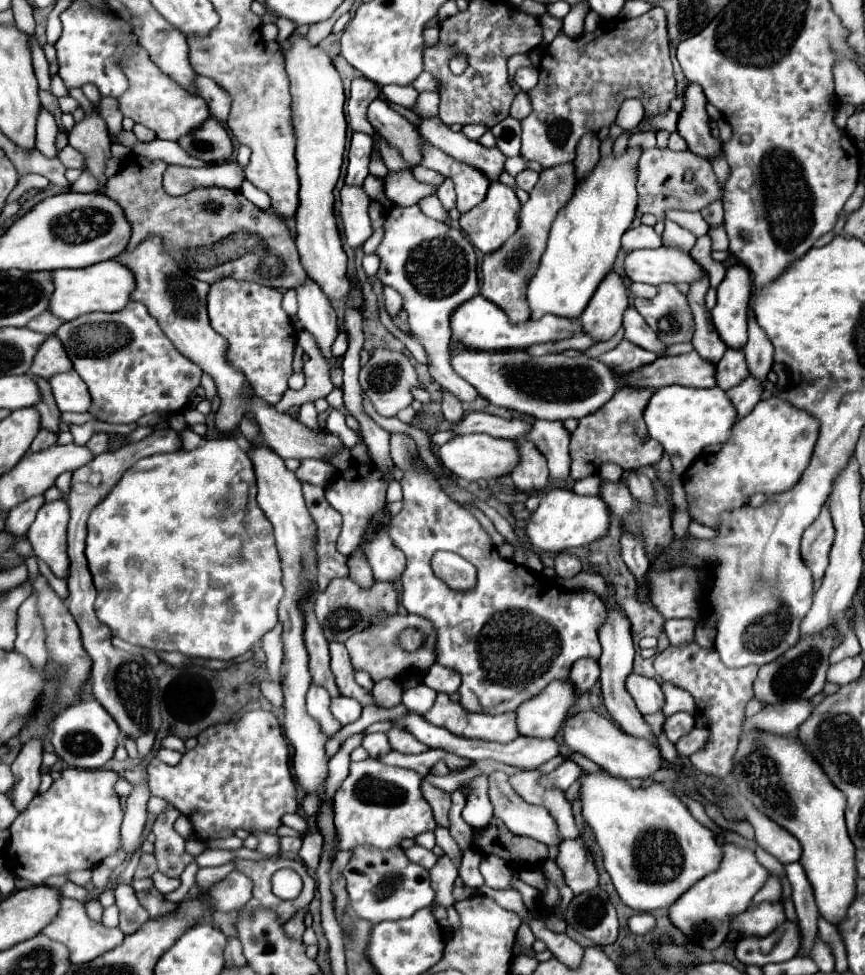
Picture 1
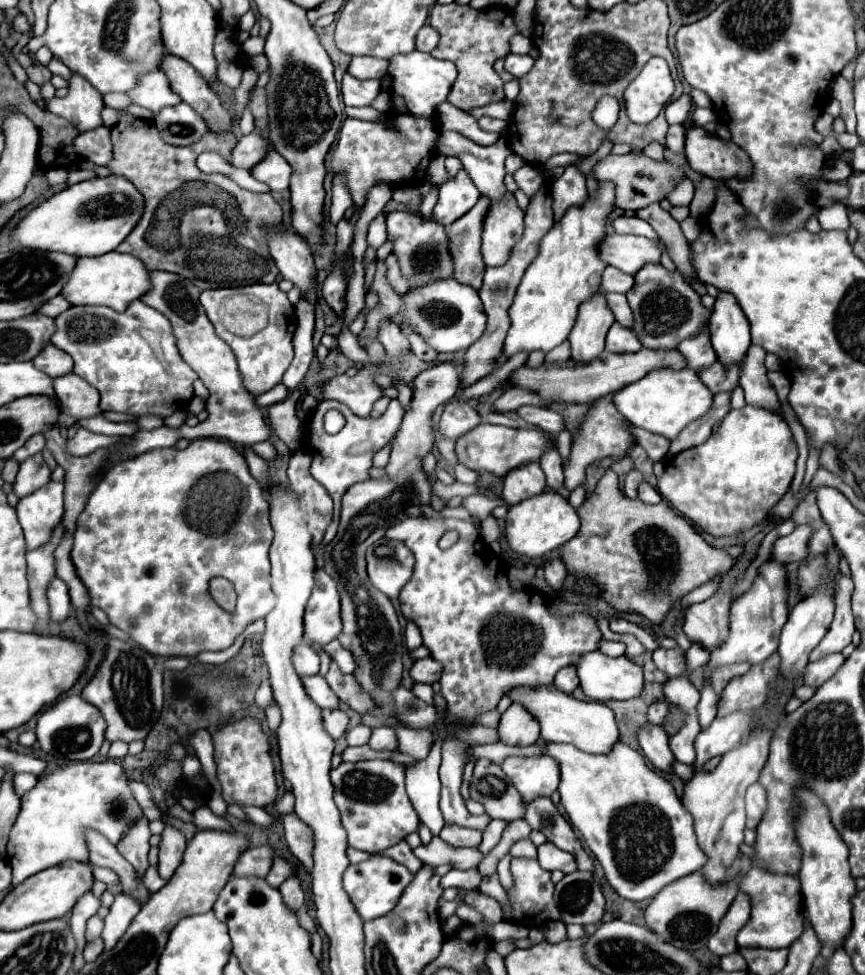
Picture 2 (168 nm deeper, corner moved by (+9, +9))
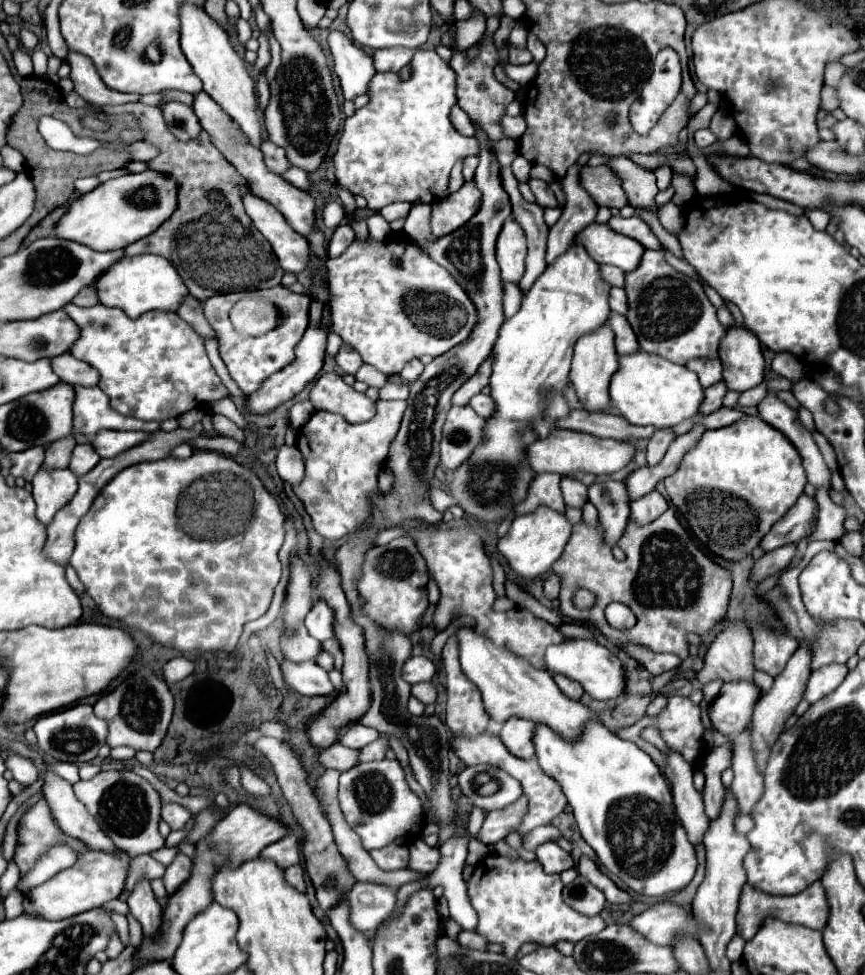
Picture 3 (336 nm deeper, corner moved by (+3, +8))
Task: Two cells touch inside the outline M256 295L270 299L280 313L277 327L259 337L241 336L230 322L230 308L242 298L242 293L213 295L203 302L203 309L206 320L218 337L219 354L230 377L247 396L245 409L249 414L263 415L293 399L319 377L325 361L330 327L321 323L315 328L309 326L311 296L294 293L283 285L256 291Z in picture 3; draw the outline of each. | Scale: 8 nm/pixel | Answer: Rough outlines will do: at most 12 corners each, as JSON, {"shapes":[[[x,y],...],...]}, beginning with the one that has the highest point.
{"shapes":[[[283,285],[256,291],[280,323],[241,336],[230,308],[242,293],[203,302],[220,357],[246,396],[291,366],[308,329],[311,296]],[[308,326],[291,366],[247,396],[263,415],[315,382],[330,327]]]}

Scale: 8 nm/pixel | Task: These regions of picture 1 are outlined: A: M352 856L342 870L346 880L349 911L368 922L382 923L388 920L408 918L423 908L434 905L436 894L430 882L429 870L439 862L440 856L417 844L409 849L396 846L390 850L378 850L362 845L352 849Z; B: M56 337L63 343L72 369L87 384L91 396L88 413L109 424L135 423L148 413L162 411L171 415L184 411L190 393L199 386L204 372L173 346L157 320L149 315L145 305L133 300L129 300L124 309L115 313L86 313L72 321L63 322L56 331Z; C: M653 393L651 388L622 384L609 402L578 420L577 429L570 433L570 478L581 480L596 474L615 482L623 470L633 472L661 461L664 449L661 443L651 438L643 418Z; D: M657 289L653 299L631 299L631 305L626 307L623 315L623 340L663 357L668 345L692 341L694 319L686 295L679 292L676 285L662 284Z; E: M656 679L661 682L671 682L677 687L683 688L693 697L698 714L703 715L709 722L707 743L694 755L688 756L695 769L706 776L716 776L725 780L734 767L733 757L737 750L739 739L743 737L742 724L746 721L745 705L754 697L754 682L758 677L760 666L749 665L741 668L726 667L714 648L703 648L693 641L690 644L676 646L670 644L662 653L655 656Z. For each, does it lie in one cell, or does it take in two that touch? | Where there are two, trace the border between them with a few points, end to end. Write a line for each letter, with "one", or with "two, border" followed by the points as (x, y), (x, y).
A: two, border (405, 850), (404, 853), (412, 862), (428, 870)
B: one
C: two, border (622, 470), (616, 463), (605, 461), (598, 468), (597, 474)
D: two, border (631, 304), (646, 324), (667, 346)
E: one

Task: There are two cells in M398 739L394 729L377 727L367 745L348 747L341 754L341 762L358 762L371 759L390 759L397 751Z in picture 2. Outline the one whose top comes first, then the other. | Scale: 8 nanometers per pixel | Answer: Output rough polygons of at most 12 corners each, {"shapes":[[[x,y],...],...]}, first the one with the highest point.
{"shapes":[[[372,729],[368,747],[377,751],[397,751],[394,729]],[[368,745],[346,748],[341,762],[390,759],[395,751]]]}

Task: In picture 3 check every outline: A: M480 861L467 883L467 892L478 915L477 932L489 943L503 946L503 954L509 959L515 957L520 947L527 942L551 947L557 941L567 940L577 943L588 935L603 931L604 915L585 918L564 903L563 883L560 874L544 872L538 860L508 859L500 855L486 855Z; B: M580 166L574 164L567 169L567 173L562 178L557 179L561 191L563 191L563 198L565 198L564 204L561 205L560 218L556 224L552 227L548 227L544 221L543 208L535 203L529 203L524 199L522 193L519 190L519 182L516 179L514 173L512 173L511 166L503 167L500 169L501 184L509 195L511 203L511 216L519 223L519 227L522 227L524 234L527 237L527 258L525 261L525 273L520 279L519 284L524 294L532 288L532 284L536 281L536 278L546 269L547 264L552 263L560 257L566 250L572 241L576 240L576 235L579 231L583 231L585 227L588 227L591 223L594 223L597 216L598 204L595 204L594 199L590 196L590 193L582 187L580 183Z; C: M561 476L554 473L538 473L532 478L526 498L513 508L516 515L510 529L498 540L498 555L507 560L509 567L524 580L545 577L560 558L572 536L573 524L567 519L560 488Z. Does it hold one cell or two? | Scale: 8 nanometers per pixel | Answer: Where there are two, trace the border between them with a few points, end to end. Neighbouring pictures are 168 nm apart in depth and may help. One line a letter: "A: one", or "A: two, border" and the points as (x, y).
A: one
B: two, border (549, 228), (544, 256), (544, 260), (547, 263)
C: two, border (564, 512), (542, 504), (533, 510), (516, 516)

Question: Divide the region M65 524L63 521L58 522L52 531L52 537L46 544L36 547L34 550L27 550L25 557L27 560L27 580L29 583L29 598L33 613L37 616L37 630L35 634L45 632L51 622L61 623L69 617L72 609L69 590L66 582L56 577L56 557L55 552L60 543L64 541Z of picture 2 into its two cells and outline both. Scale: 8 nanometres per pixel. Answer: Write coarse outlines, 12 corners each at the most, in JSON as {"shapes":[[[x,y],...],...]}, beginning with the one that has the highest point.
{"shapes":[[[58,522],[46,544],[27,550],[27,580],[35,634],[49,625],[48,583],[56,577],[55,552],[64,541]],[[53,577],[46,589],[49,623],[61,623],[72,609],[66,582]]]}

